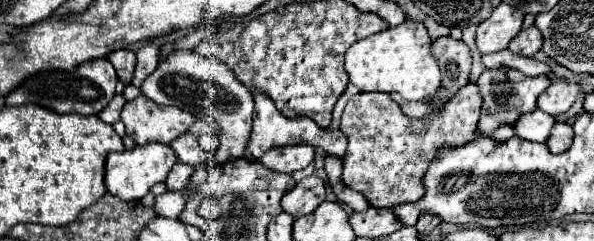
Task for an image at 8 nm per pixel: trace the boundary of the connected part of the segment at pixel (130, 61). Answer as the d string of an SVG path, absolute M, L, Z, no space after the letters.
M117 50L107 56L107 60L115 66L119 82L131 84L133 82L133 70L135 70L135 54L131 50Z

